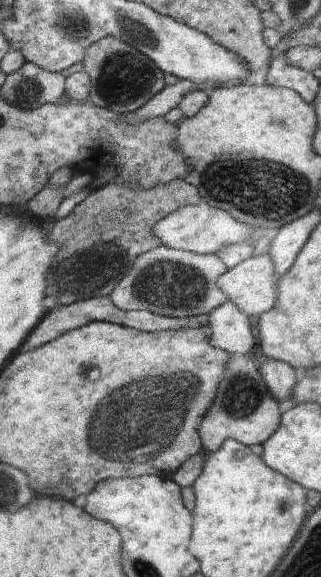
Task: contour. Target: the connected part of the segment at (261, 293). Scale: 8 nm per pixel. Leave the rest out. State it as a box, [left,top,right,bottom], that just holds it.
[219,254,278,317]

